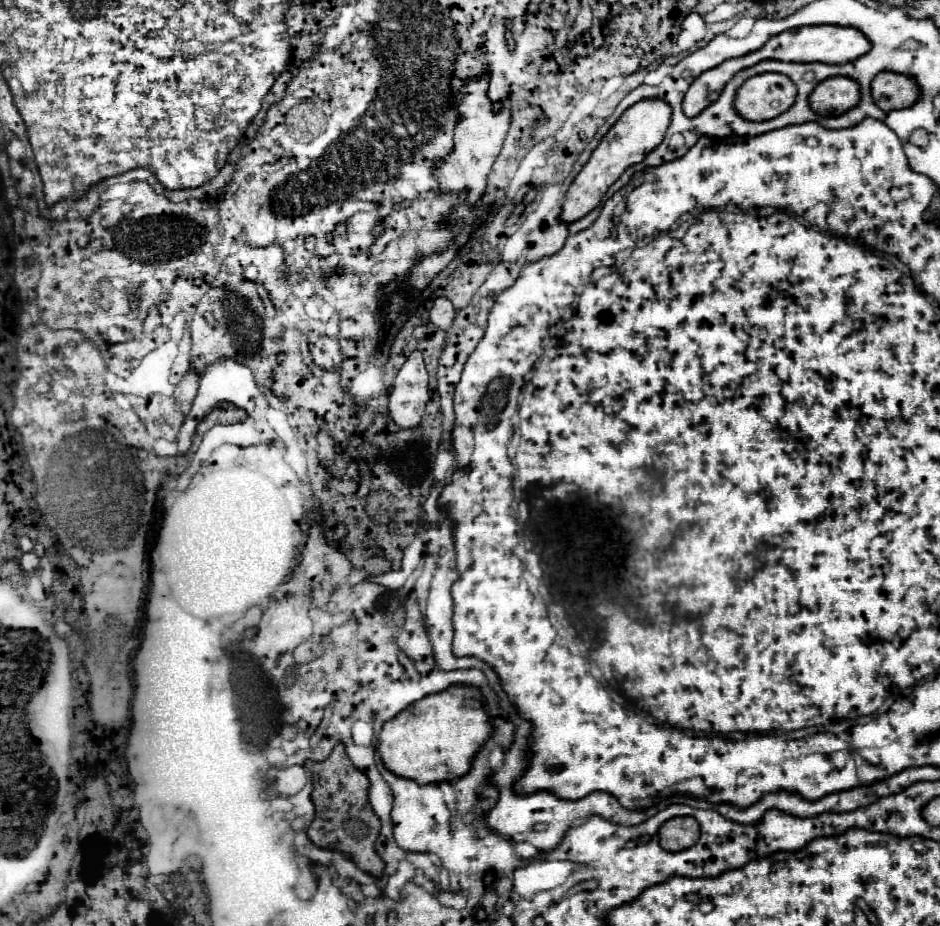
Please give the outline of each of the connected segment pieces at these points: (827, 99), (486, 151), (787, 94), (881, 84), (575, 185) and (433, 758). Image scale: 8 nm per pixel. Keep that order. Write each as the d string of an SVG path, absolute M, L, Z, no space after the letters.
M833 76L815 86L809 106L819 116L839 116L859 102L859 84L845 76Z
M479 78L469 80L459 88L459 96L457 96L459 122L455 124L453 130L455 146L443 162L435 164L437 167L433 170L441 192L449 192L453 196L457 196L459 192L467 192L467 202L471 206L481 206L487 186L487 176L503 148L503 140L511 124L511 98L505 96L501 100L501 110L493 112L493 104L487 94L489 94L489 84L487 80L483 82Z
M759 74L743 82L735 94L735 110L751 122L771 120L783 114L797 96L795 84L783 74Z
M881 72L871 82L871 96L881 110L909 108L919 98L919 88L907 76L895 72Z
M643 100L643 102L637 102L635 106L627 108L621 114L621 118L613 124L613 128L603 136L603 140L593 150L589 162L583 166L583 170L577 174L577 178L571 182L571 186L565 194L565 202L563 202L559 220L565 224L571 224L571 222L587 216L593 208L597 208L599 202L603 200L605 192L609 190L609 186L631 164L641 162L647 156L647 152L651 152L655 146L661 144L661 140L667 132L669 120L671 120L671 108L661 100Z
M449 686L439 694L425 696L389 720L379 734L379 756L387 770L417 784L451 782L463 776L475 752L491 734L491 724L483 710L483 696L471 686Z

